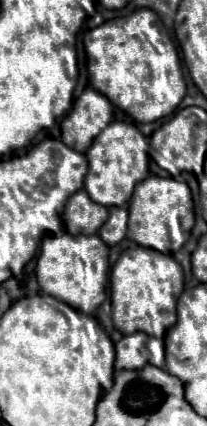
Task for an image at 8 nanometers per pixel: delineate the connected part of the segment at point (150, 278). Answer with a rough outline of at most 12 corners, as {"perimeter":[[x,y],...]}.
{"perimeter":[[126,249],[110,275],[112,321],[152,337],[176,321],[182,267]]}

